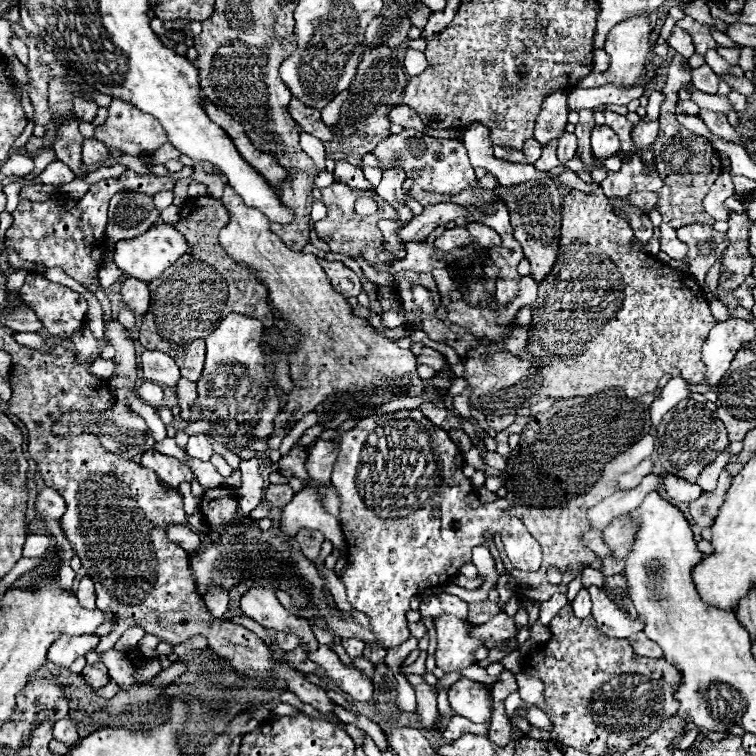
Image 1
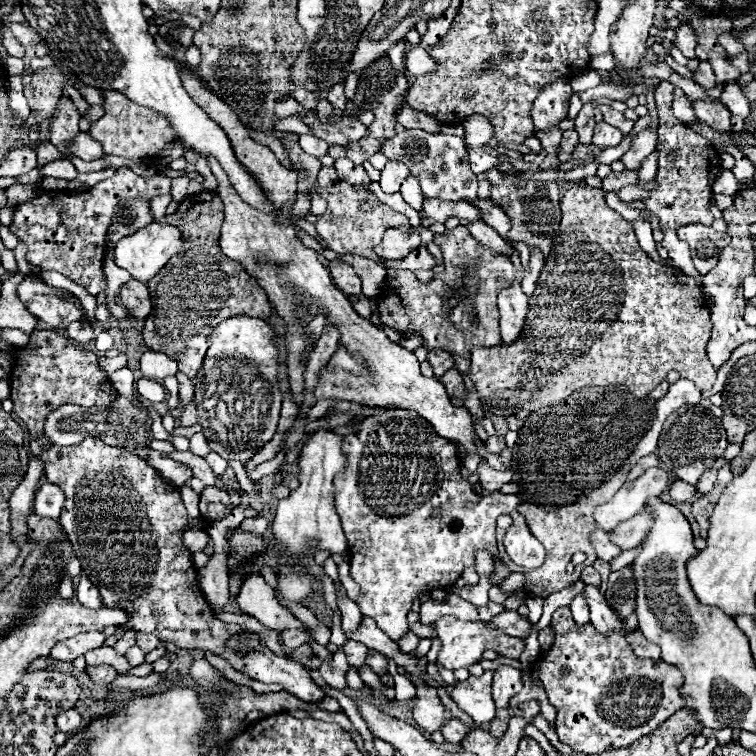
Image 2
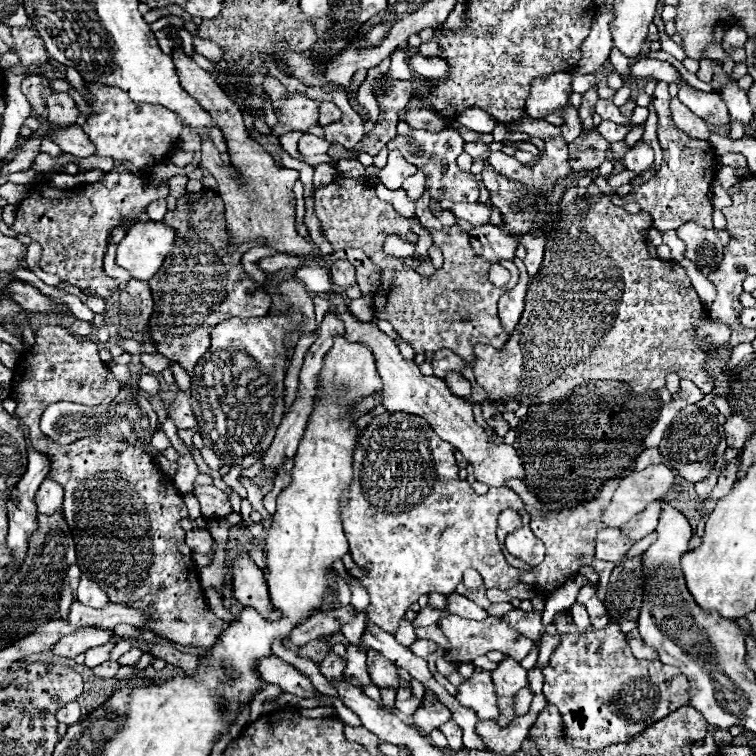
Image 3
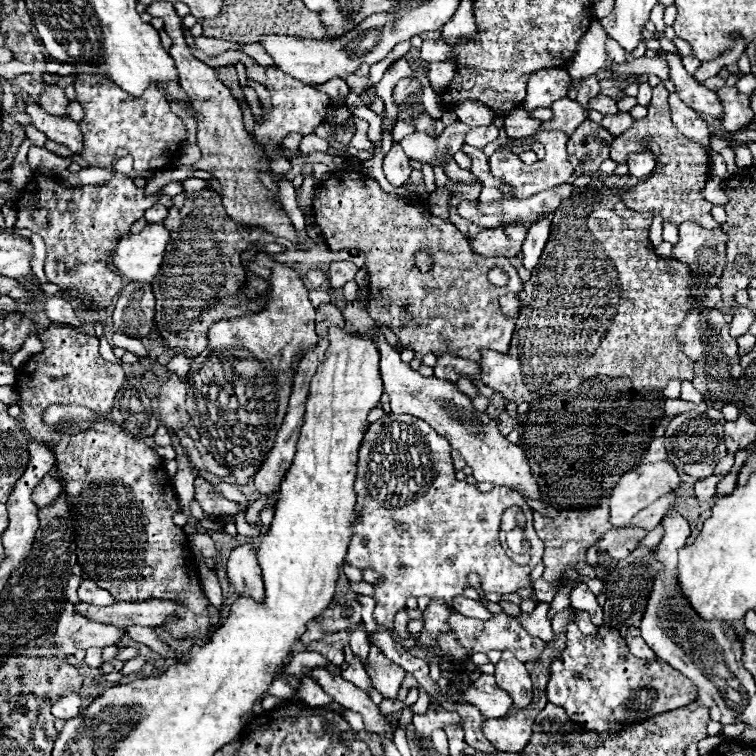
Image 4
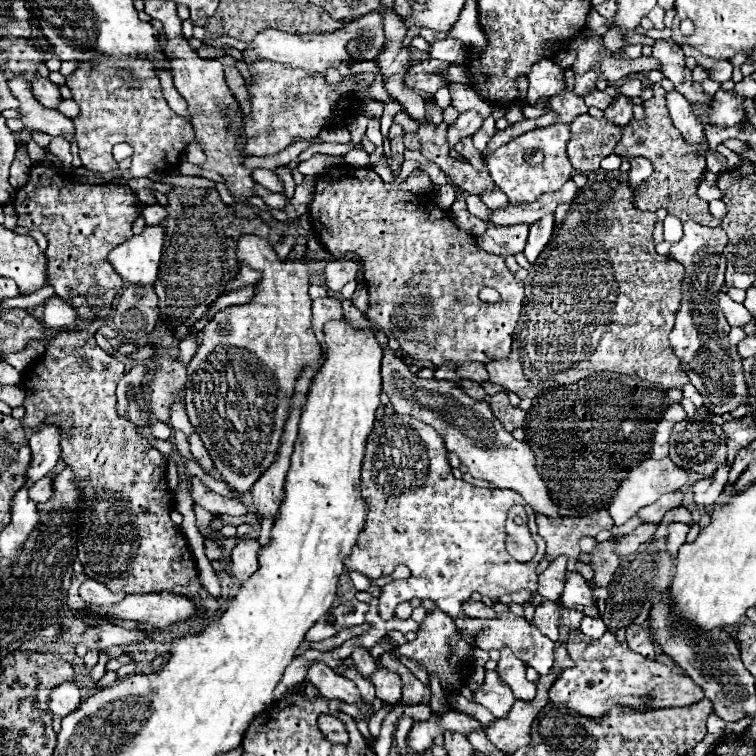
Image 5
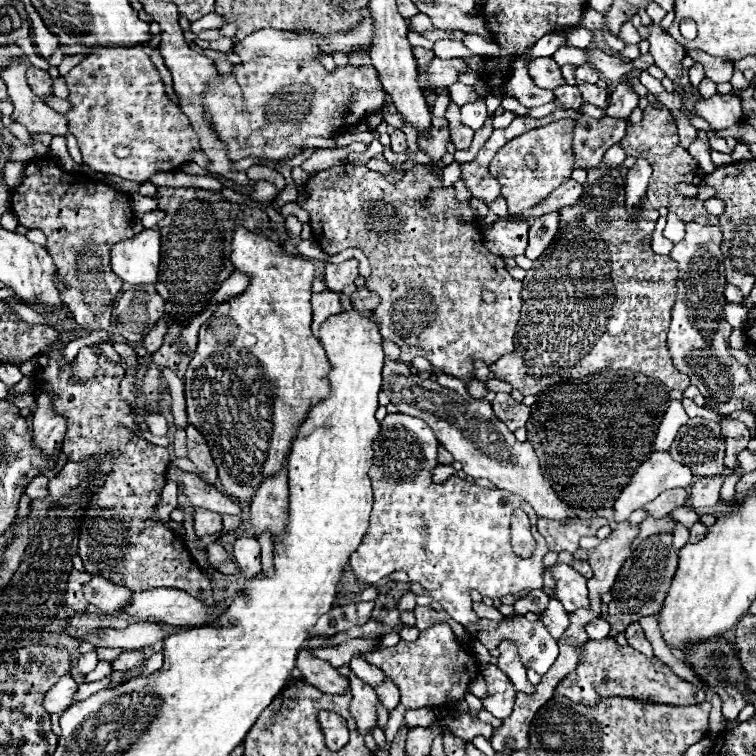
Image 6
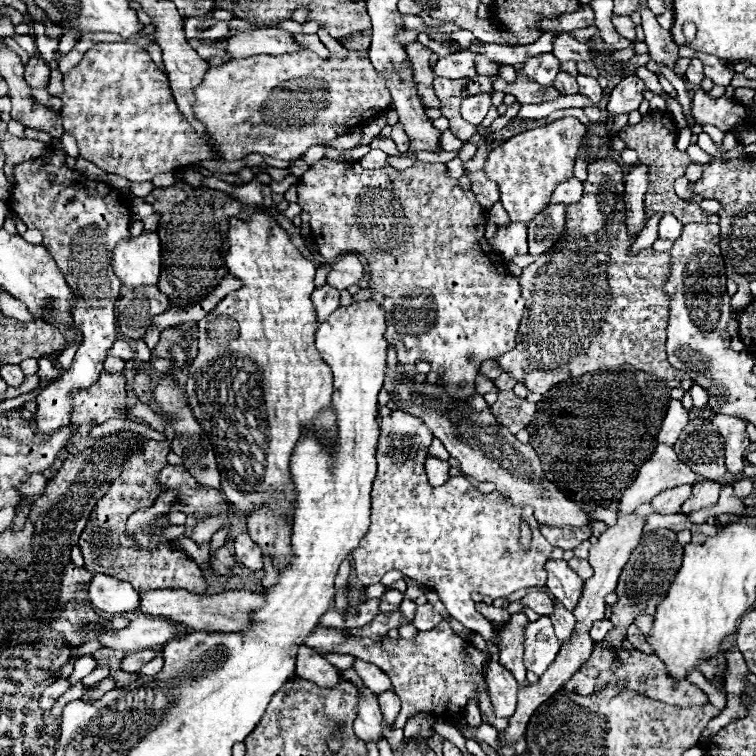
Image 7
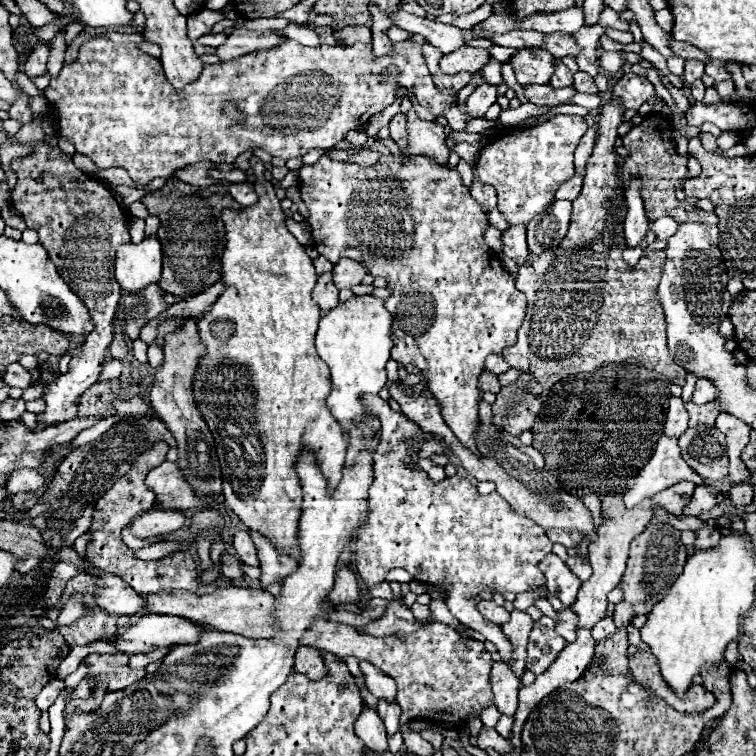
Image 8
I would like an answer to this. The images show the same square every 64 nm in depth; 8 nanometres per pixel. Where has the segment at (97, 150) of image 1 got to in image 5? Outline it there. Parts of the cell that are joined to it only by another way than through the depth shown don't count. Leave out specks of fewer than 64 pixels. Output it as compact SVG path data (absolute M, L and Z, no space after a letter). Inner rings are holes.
M16 76L8 82L12 94L20 100L20 114L22 114L22 122L26 130L36 130L36 132L44 132L50 134L52 138L66 138L68 142L76 142L76 130L74 130L74 122L72 118L44 108L34 96L32 90L28 86L28 82L24 80L24 76Z

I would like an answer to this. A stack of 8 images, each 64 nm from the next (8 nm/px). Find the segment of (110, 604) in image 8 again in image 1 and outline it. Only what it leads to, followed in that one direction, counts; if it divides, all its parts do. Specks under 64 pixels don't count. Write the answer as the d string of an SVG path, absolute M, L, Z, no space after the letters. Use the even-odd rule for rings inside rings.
M84 576L80 580L80 586L76 590L76 598L78 598L78 604L82 608L88 608L88 610L96 608L96 602L94 602L96 600L96 592L94 592L94 584L92 584L92 580L88 576Z

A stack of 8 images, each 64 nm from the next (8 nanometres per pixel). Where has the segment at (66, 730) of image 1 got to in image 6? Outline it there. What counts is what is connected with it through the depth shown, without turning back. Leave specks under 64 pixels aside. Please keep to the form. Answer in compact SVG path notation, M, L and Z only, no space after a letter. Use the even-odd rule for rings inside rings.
M62 676L48 692L44 698L44 708L50 714L62 714L64 710L68 710L72 706L74 694L78 692L78 684L70 678L70 676Z

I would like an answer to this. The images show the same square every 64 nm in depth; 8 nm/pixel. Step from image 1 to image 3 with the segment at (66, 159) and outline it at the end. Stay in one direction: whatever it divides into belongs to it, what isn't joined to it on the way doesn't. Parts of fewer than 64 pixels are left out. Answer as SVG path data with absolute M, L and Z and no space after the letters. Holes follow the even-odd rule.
M54 92L48 98L48 122L50 126L74 126L78 118L78 108L70 94Z

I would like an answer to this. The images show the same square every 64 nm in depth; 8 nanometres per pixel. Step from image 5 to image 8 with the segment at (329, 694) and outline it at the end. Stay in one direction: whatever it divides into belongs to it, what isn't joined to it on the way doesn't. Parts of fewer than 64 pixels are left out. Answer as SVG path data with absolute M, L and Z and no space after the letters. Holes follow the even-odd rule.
M300 646L294 656L294 670L298 674L310 676L314 680L326 676L326 666L322 662L322 654L318 650L310 650L310 646Z

